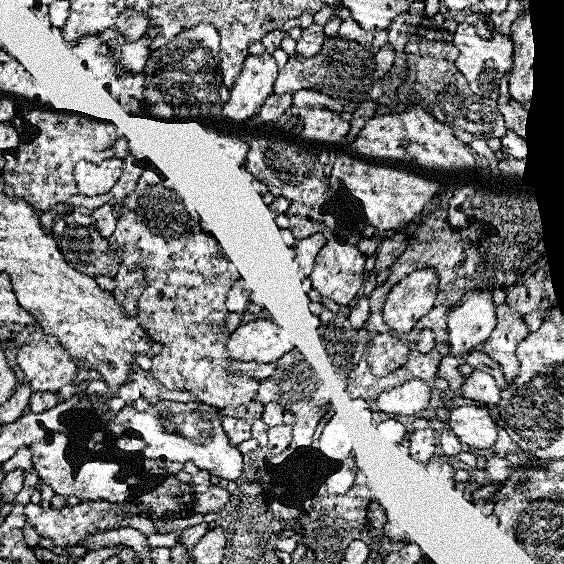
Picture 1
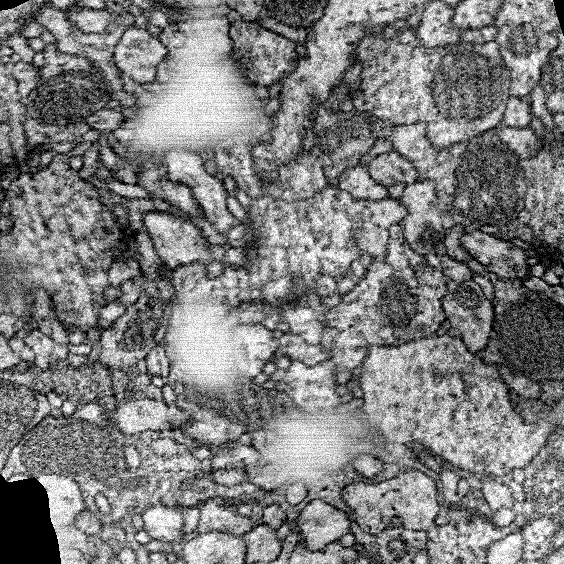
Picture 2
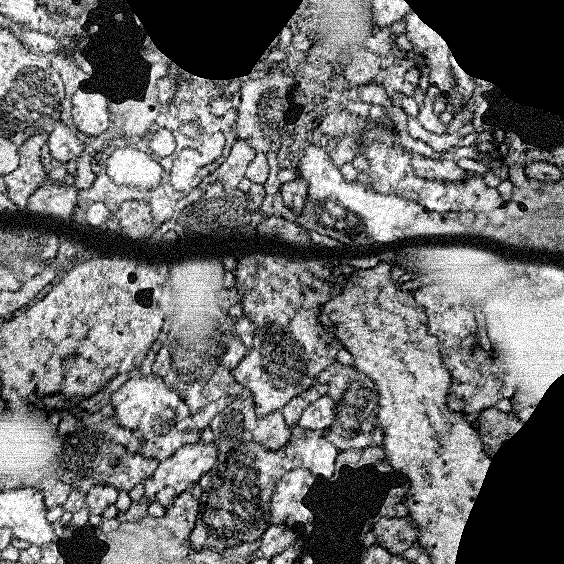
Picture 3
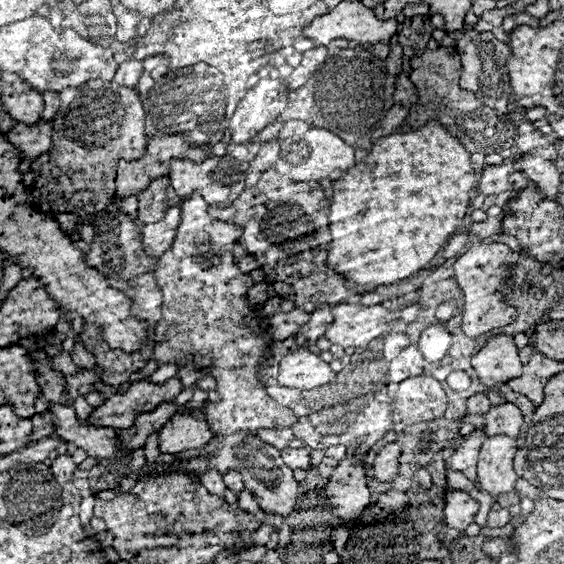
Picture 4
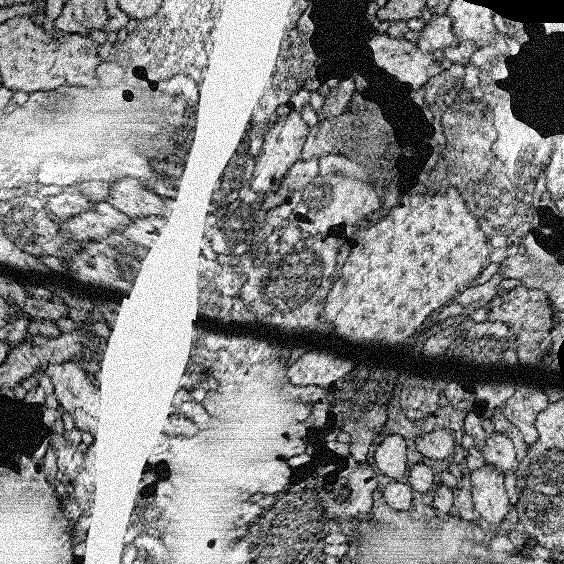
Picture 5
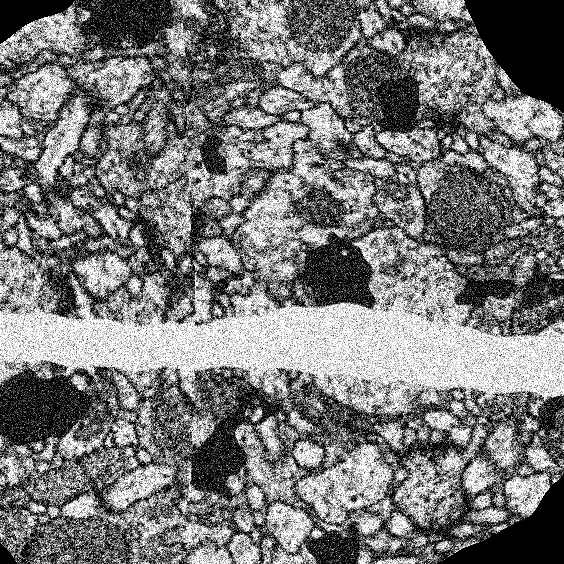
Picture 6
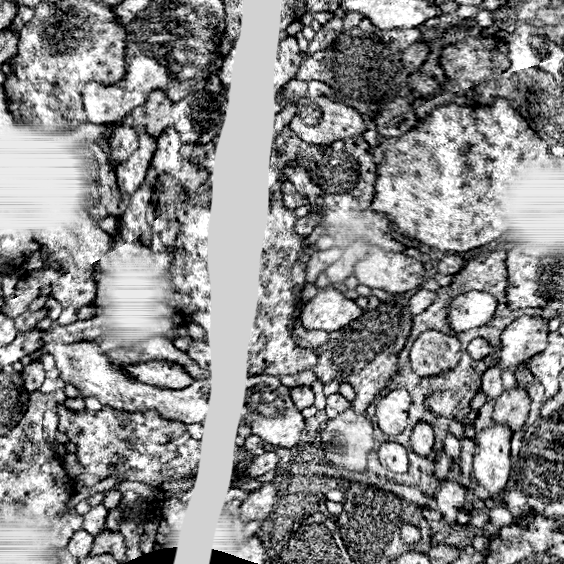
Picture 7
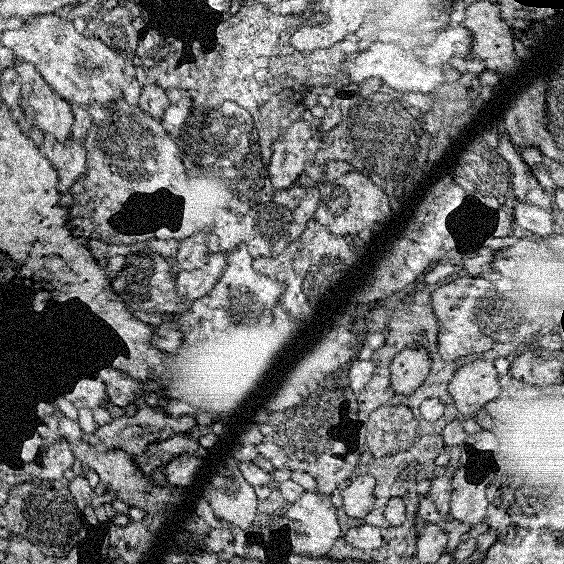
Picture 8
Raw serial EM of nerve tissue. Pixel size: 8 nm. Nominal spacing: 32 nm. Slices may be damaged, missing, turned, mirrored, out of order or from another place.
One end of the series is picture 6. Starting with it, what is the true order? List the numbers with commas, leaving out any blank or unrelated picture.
6, 2, 4, 8, 7, 5, 1, 3

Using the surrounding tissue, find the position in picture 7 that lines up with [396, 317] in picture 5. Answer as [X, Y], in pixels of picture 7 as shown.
[470, 224]

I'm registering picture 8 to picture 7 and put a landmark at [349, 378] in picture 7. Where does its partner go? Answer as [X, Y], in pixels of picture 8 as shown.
[304, 466]

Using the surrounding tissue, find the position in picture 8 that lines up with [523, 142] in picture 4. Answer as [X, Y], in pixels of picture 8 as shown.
[520, 191]

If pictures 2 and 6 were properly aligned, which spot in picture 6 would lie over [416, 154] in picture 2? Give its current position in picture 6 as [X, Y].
[301, 87]

